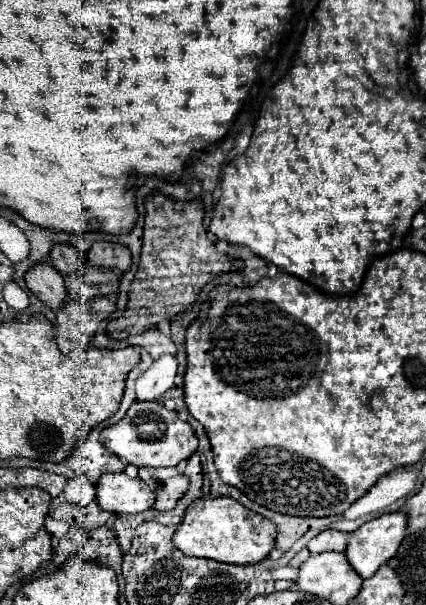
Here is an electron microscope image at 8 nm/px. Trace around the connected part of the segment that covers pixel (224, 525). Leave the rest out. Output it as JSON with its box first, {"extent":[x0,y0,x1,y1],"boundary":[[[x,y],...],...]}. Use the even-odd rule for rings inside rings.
{"extent":[172,496,276,564],"boundary":[[[228,496],[194,500],[172,538],[174,546],[186,556],[210,558],[228,564],[256,564],[268,556],[274,546],[276,524],[266,520],[264,516],[250,512],[238,500]]]}

